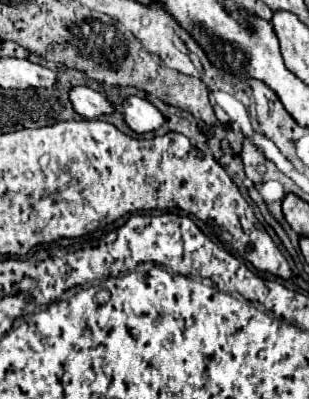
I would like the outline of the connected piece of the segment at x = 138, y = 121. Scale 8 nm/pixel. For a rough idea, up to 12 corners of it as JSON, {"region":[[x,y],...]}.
{"region":[[125,98],[123,120],[137,134],[165,122],[145,98]]}

